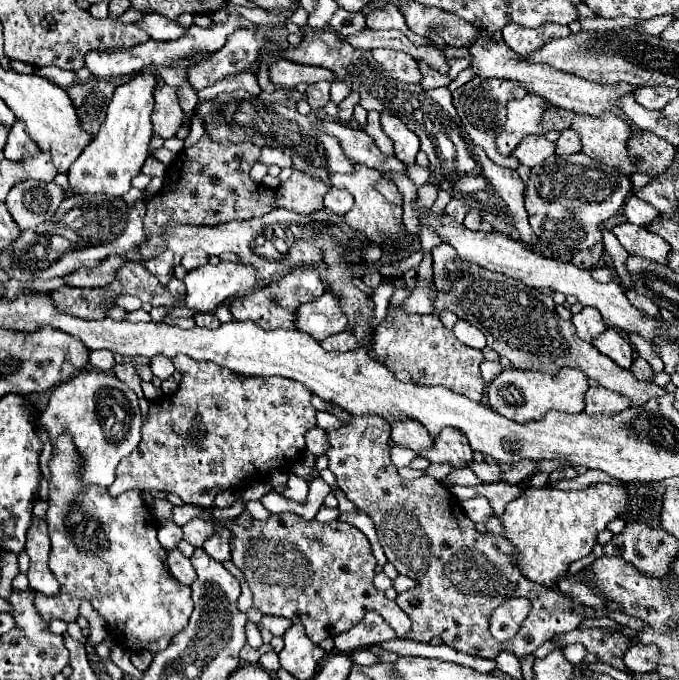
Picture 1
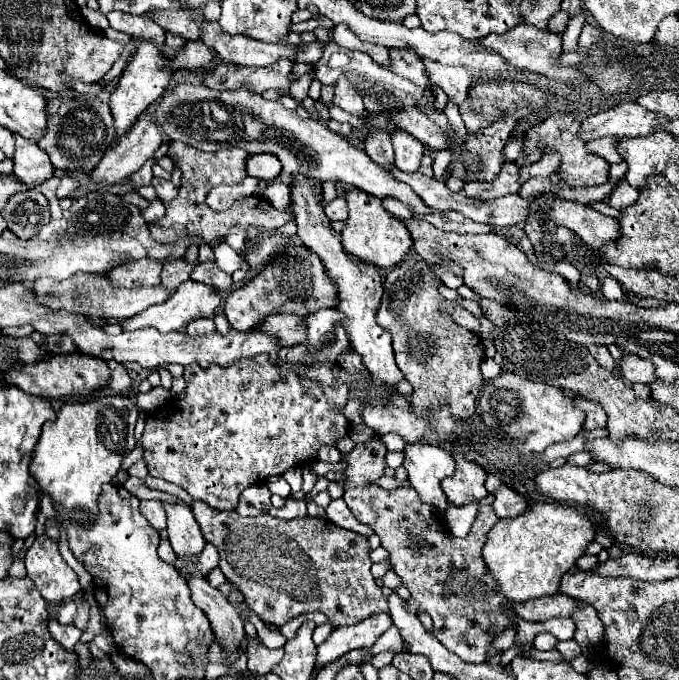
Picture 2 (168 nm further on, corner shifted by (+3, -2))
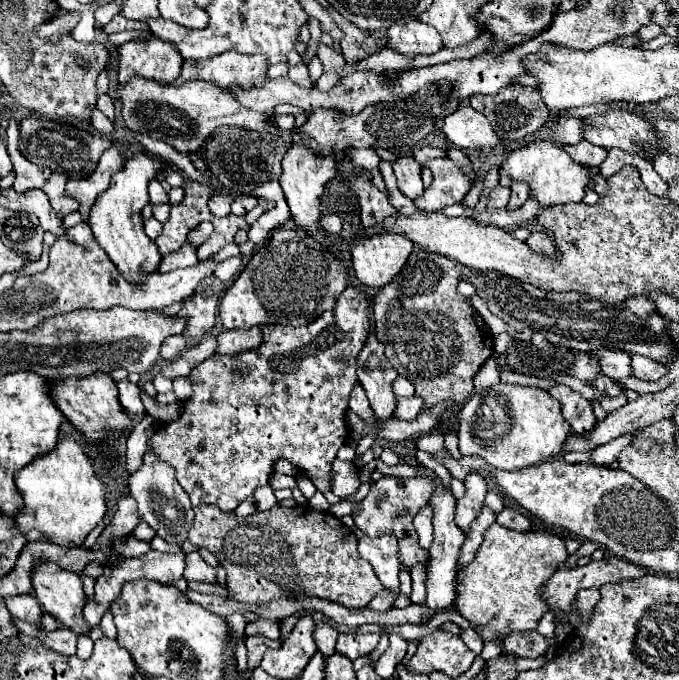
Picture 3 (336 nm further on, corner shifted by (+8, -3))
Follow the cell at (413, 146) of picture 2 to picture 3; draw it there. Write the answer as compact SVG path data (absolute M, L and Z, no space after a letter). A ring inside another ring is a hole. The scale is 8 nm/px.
M410 156L410 158L398 158L398 162L394 164L394 174L398 178L398 188L404 196L408 198L418 198L424 192L424 184L422 184L422 166Z

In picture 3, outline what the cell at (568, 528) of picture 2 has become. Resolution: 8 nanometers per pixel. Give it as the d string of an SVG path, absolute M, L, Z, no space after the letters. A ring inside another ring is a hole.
M494 522L484 534L484 542L476 552L476 558L458 574L454 606L458 608L460 616L464 616L476 628L484 642L498 640L502 644L510 634L536 630L538 620L546 612L544 604L540 604L540 584L544 584L550 572L556 570L556 564L566 562L566 558L566 544L560 536L550 532L508 532L508 528L500 528L500 524Z

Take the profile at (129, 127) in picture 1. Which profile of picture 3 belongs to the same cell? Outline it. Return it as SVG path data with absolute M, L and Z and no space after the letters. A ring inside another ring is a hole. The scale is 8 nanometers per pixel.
M158 36L134 38L118 48L118 80L124 82L134 74L148 80L170 84L178 78L184 58L168 40Z

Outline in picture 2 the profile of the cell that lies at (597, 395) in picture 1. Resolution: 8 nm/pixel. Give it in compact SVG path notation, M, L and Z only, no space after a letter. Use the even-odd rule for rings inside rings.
M577 395L573 401L577 403L577 407L581 407L587 413L587 419L585 419L585 425L583 425L587 431L603 429L607 425L605 409L599 403L595 403L595 401L591 401L591 399L583 397L583 395Z

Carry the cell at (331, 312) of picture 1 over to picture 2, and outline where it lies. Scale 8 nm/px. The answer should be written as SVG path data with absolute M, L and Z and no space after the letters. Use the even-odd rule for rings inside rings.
M281 313L281 315L269 315L265 321L265 327L261 331L269 331L285 343L285 347L301 345L307 341L307 325L305 325L305 315L295 315L295 313Z

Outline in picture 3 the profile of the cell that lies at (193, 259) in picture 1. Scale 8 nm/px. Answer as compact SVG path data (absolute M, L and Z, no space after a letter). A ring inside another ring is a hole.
M208 276L208 280L202 280L192 300L188 300L184 310L180 312L180 318L186 318L186 328L182 336L198 340L210 334L216 322L216 306L220 304L222 296L224 296L224 284L216 276Z

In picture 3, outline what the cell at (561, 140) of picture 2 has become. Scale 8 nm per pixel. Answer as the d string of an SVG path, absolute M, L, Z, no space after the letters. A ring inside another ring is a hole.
M532 142L530 146L524 146L520 150L514 150L506 156L506 160L500 166L502 172L506 172L516 182L526 182L530 186L530 198L534 198L542 208L556 206L556 204L568 204L568 202L580 202L584 198L584 188L592 182L590 170L582 164L576 164L562 146L554 142Z

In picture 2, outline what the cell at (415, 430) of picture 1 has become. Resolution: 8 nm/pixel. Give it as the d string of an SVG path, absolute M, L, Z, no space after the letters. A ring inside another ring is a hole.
M405 445L403 453L403 467L409 473L411 485L425 503L443 513L447 509L447 497L441 491L441 479L453 475L451 453L439 445Z

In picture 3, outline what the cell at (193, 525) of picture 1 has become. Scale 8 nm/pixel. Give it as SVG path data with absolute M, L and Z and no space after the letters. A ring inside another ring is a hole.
M308 504L306 506L294 506L294 508L284 508L284 506L272 506L270 510L266 510L266 512L256 512L256 514L250 514L250 516L236 516L234 512L232 514L226 514L226 512L220 512L220 508L216 508L216 506L200 506L200 508L194 508L194 524L192 524L192 528L188 530L188 540L194 544L194 546L198 546L198 548L208 548L214 556L216 556L216 560L226 568L226 584L228 584L228 588L230 588L230 598L232 600L238 600L238 602L244 602L244 604L266 604L266 602L270 602L270 600L274 600L274 598L282 598L282 596L286 596L286 598L300 598L300 596L304 596L306 592L308 592L308 596L318 596L318 598L326 598L326 600L334 600L334 602L338 602L338 604L342 604L342 606L346 606L346 608L364 608L364 606L368 606L368 602L384 588L382 584L380 584L380 580L378 580L378 576L376 576L376 572L374 572L374 568L360 556L360 552L358 552L358 538L356 538L356 534L348 528L348 526L344 526L332 512L318 512L318 510L314 510L314 508L310 508Z

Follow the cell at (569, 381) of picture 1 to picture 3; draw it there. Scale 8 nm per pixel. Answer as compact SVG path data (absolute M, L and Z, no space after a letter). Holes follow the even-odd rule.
M498 382L484 392L474 392L458 412L460 454L480 456L500 470L518 470L558 456L568 434L570 424L560 416L560 402L534 386Z

